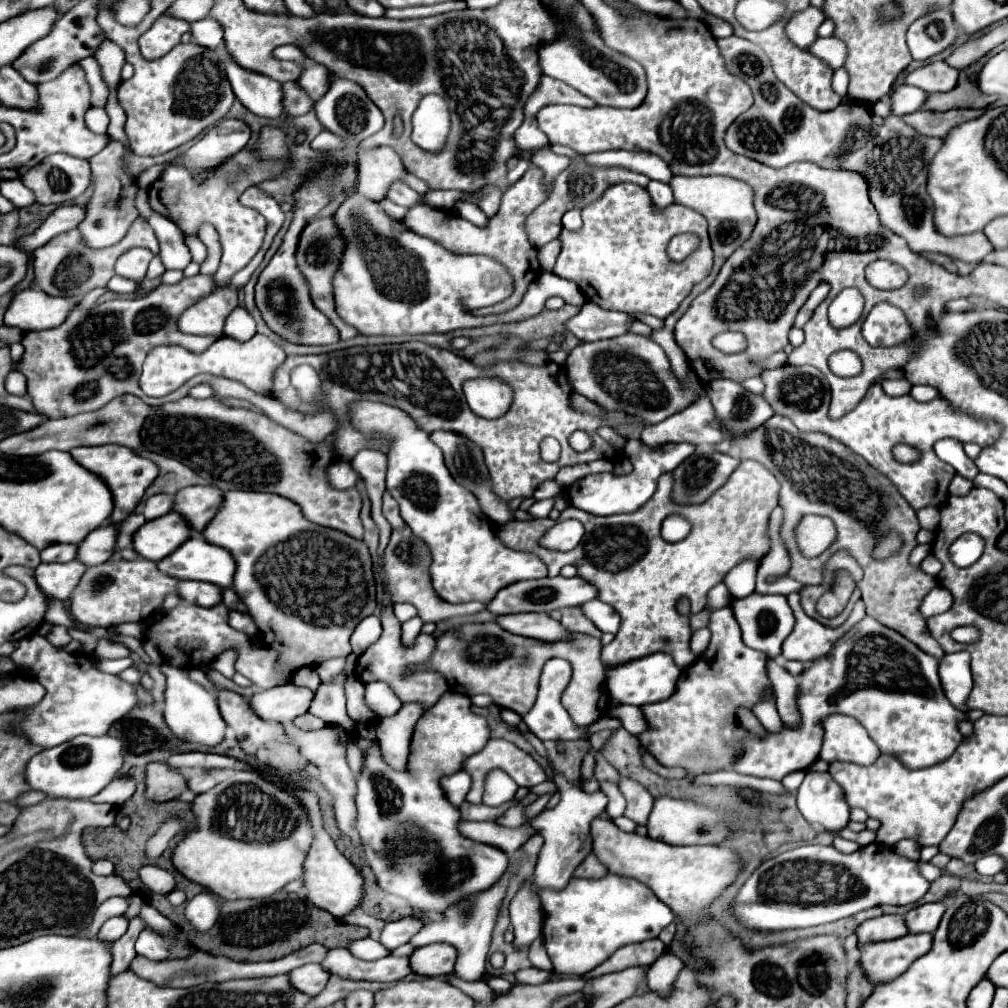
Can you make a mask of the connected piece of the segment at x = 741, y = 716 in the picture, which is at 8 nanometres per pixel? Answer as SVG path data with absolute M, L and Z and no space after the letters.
M739 708L737 710L739 722L753 734L763 738L767 735L766 730L761 725L755 715L747 708Z

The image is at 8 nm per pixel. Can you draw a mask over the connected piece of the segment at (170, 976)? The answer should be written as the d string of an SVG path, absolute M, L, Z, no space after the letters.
M310 944L306 948L300 948L280 960L270 960L270 962L236 962L226 956L212 956L202 950L196 950L196 956L190 956L188 960L164 960L164 962L132 962L130 970L138 974L140 978L146 978L158 986L174 986L174 988L190 988L202 982L224 982L232 978L262 978L262 976L276 976L276 974L286 974L292 972L292 968L304 966L308 962L320 962L328 954L328 948L322 944Z

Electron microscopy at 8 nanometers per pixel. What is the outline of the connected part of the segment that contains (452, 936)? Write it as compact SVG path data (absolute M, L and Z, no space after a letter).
M496 882L496 886L492 886L490 890L478 892L476 896L470 896L468 900L462 900L460 904L450 904L444 914L442 920L436 922L428 922L414 938L412 944L414 946L424 946L424 944L432 944L432 942L448 942L452 946L456 946L458 950L458 962L456 962L456 974L462 980L474 982L474 980L482 980L484 976L484 964L488 958L488 948L492 942L492 930L496 926L496 918L502 906L502 900L506 896L508 884L504 882Z

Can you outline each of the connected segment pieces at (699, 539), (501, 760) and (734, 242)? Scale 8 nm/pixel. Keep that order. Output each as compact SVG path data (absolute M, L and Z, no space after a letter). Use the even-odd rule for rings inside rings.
M762 466L762 480L728 480L704 504L672 504L672 474L666 474L660 478L656 494L632 514L580 516L586 534L574 550L546 550L537 541L548 529L566 520L567 511L577 514L575 507L561 512L556 521L550 521L551 518L514 519L496 525L496 535L514 550L538 554L548 566L548 576L558 576L562 566L572 564L584 580L598 586L598 598L610 604L622 618L616 638L602 648L602 662L606 668L656 652L674 656L674 662L686 668L696 656L688 646L692 636L690 616L676 610L678 600L688 598L690 614L698 614L706 606L708 590L720 584L732 566L742 560L762 560L768 552L768 518L778 506L778 492L780 482ZM670 514L682 514L692 522L690 536L676 544L660 536L662 520Z
M492 738L486 748L474 756L470 756L464 764L464 770L472 776L474 784L472 790L468 792L466 800L472 804L482 802L484 794L484 780L490 770L504 770L518 786L536 786L546 780L544 770L534 762L532 756L528 756L524 750L518 750L512 742L508 740L498 740Z
M674 176L670 182L674 190L674 198L678 204L688 206L708 220L708 234L714 250L714 264L707 278L696 284L690 294L700 294L716 279L720 266L726 262L736 248L740 248L756 224L756 210L754 210L754 192L748 184L728 176ZM688 198L688 200L686 200Z

